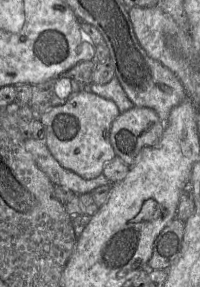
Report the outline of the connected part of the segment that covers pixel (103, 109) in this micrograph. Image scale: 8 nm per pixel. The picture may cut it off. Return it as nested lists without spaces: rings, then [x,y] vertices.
[[[84,90],[35,119],[39,119],[45,128],[44,142],[53,157],[64,168],[84,179],[92,179],[101,175],[104,165],[116,156],[110,142],[110,130],[112,122],[119,114],[119,109],[113,101]]]

